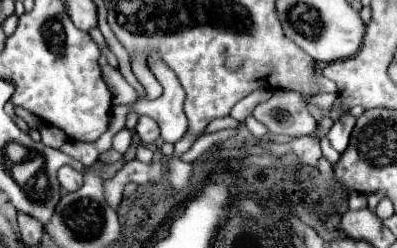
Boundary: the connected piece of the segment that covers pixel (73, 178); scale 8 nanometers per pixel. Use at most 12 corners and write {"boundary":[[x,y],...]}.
{"boundary":[[70,165],[58,169],[58,181],[66,191],[82,187],[82,173]]}

